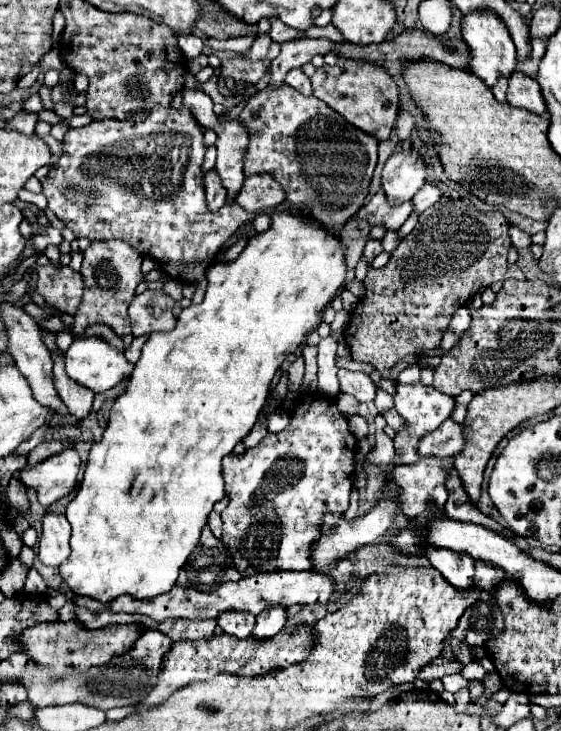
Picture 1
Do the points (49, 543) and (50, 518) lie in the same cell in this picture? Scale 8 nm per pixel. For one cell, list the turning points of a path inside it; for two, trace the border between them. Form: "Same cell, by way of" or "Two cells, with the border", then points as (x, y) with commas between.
Same cell, by way of (49, 531)

